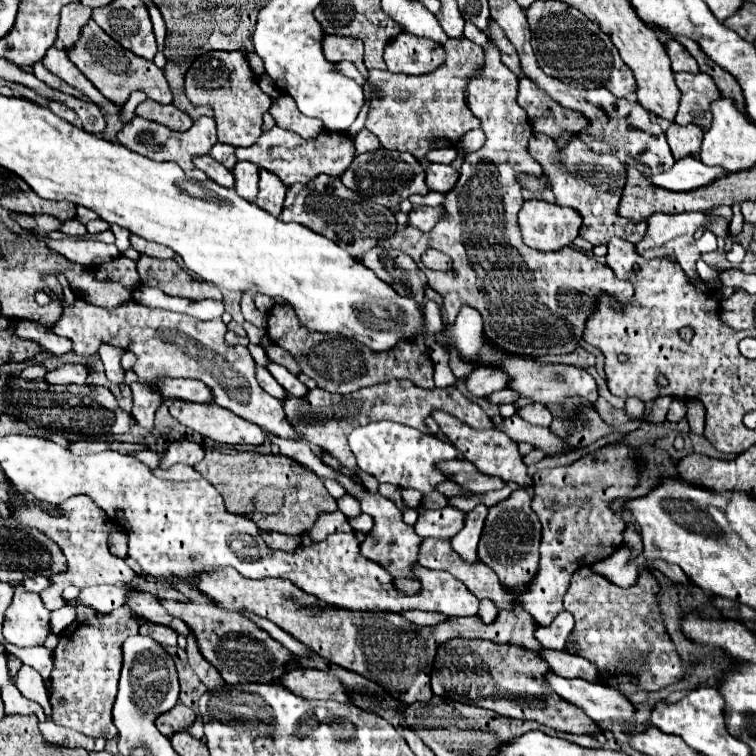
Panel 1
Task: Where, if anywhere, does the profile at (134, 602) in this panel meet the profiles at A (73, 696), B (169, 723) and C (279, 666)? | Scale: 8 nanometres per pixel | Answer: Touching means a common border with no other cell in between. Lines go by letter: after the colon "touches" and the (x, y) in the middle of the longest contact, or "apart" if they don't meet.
A: touches (131, 609)
B: apart
C: touches (175, 616)

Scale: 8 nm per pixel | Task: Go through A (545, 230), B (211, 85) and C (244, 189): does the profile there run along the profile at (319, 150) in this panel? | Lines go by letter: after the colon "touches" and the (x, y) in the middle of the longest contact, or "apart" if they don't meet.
A: apart
B: touches (249, 146)
C: touches (251, 162)

